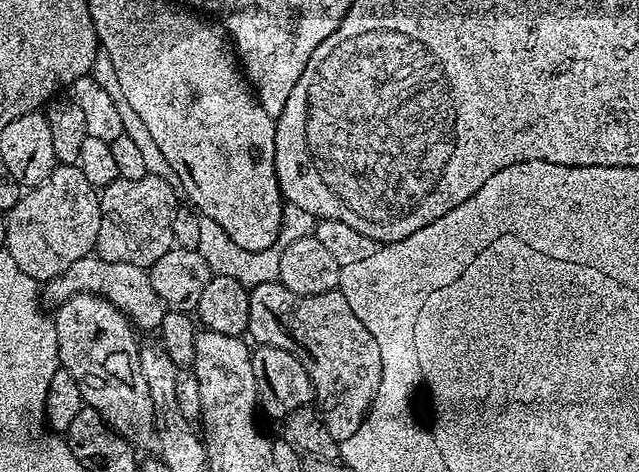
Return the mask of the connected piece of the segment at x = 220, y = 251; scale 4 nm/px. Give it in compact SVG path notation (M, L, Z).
M285 204L283 221L280 223L280 233L275 244L266 250L252 251L235 243L228 233L216 221L208 216L201 216L199 242L197 251L206 261L213 275L232 277L247 287L258 284L273 283L279 280L280 259L283 250L299 238L309 237L315 230L316 217L304 209L292 204Z

